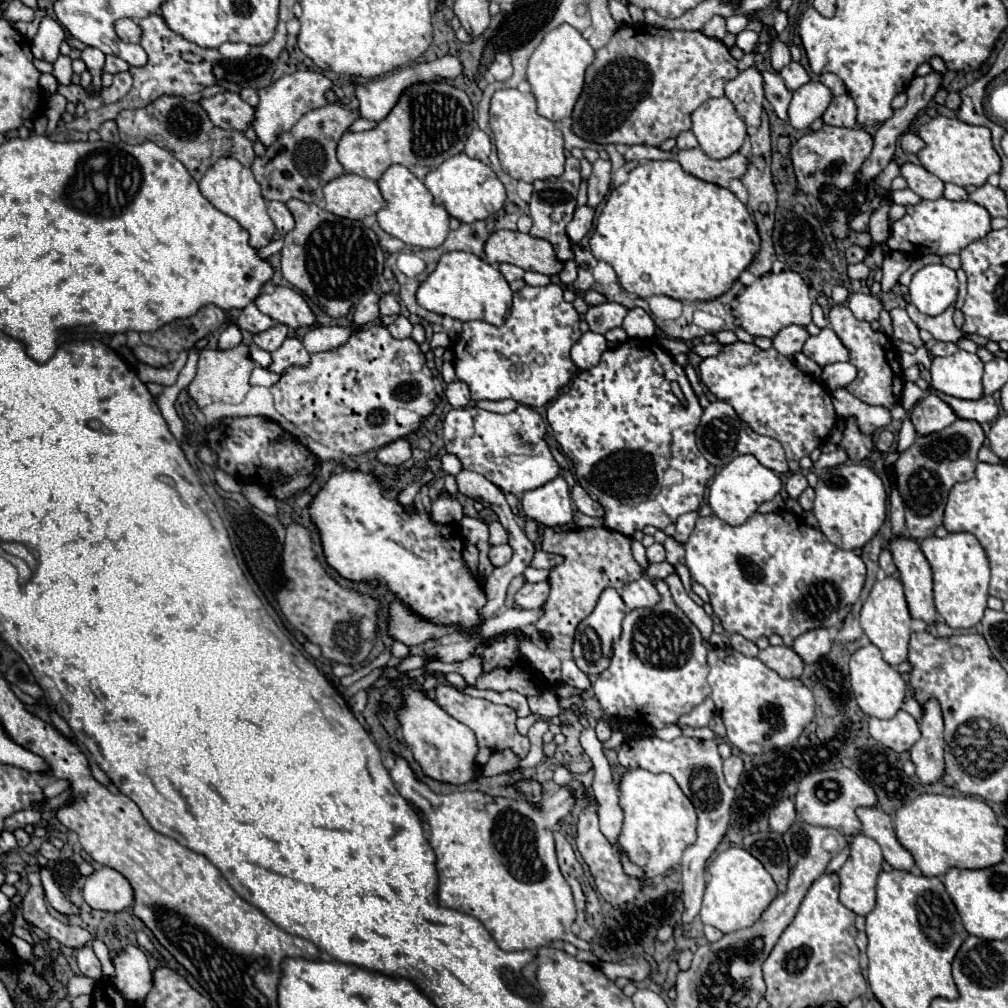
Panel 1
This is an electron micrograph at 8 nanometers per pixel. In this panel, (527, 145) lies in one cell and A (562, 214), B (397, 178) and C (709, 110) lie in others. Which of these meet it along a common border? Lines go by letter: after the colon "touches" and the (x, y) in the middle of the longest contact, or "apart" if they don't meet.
A: touches (554, 176)
B: apart
C: apart

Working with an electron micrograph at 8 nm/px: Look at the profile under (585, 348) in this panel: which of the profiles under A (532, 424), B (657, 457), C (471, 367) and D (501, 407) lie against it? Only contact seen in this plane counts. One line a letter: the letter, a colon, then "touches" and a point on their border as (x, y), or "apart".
A: apart
B: touches (597, 363)
C: touches (570, 354)
D: apart

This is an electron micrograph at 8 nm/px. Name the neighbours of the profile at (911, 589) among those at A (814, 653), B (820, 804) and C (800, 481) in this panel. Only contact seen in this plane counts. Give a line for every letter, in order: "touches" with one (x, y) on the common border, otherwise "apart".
A: apart
B: apart
C: apart

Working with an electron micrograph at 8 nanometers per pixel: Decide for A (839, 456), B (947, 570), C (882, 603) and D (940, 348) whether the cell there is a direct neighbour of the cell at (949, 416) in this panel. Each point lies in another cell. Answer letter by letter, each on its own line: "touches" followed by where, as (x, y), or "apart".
A: apart
B: apart
C: apart
D: apart

